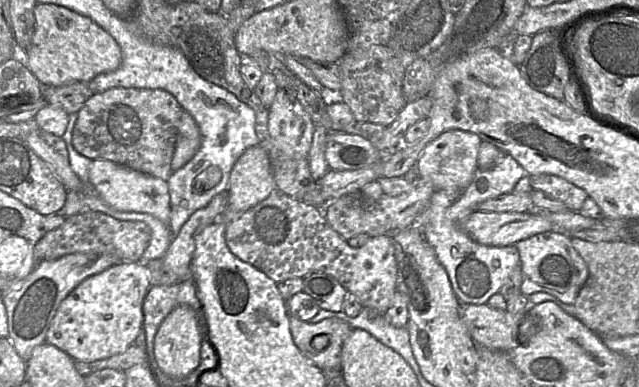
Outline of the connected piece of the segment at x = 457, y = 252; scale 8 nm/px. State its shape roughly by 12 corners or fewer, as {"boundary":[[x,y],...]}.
{"boundary":[[510,154],[464,189],[436,190],[416,227],[460,303],[486,304],[520,267],[515,245],[462,224],[485,200],[530,192]]}

